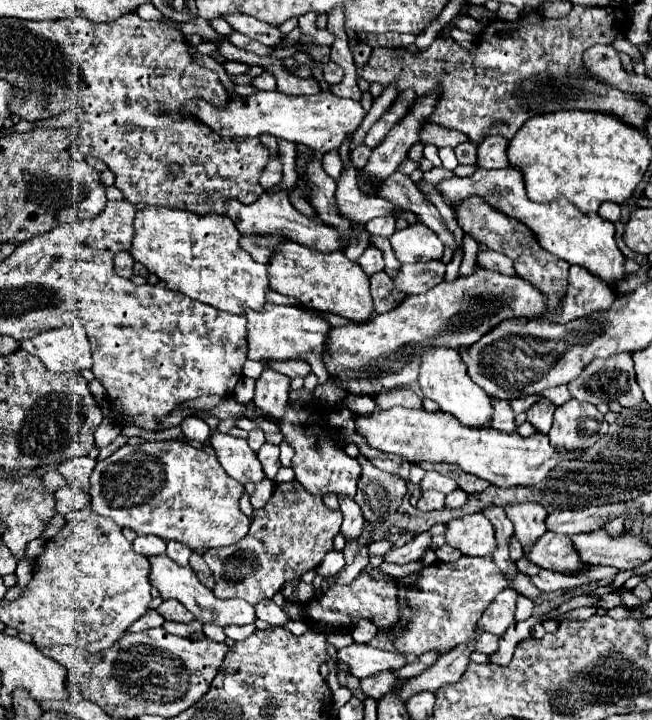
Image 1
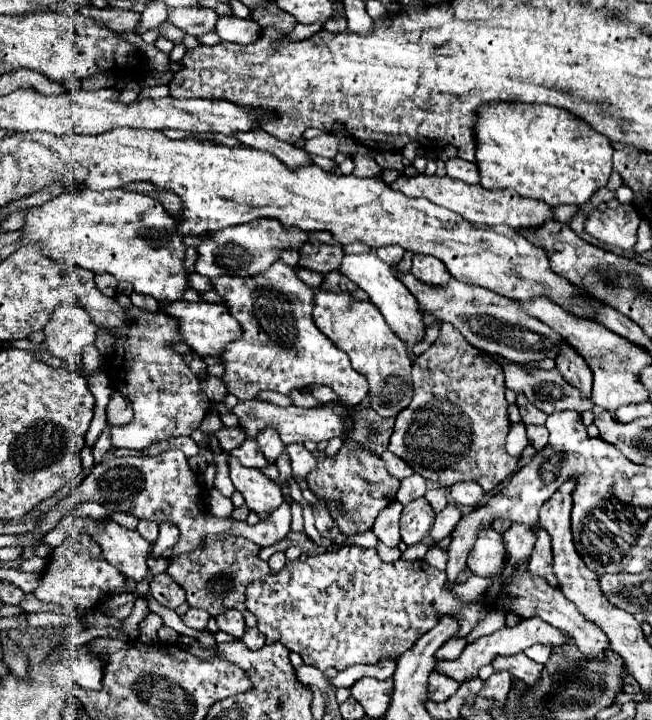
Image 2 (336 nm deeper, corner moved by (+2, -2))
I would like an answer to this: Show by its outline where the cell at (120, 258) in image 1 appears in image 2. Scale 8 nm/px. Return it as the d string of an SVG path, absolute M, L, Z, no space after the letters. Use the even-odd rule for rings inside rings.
M97 275L95 283L97 283L97 289L103 295L107 295L107 297L115 297L117 295L117 281L111 275Z

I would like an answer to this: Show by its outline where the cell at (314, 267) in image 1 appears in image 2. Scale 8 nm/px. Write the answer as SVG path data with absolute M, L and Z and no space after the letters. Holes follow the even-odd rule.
M315 291L315 305L313 305L313 321L319 327L335 347L345 351L351 359L351 365L355 371L361 371L361 375L369 383L369 397L371 397L371 407L377 411L381 417L397 417L399 411L403 411L413 397L413 385L411 385L411 365L413 359L407 351L407 345L387 327L383 315L375 309L373 303L369 301L355 301L349 293L329 293L329 291Z

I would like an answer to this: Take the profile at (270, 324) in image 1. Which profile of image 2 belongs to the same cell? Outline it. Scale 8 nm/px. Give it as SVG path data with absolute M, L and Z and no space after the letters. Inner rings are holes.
M175 301L175 303L159 303L159 311L167 317L175 319L179 323L179 335L183 335L183 343L189 345L191 351L195 351L199 357L207 355L221 355L223 347L235 339L241 337L241 325L229 315L227 307L217 303L187 303L187 301Z

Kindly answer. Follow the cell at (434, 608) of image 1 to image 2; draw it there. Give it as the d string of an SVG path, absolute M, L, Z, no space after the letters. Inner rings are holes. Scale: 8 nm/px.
M525 653L509 655L509 657L497 657L493 661L493 667L495 667L495 671L503 671L503 669L509 671L515 679L525 681L529 687L535 687L539 683L541 671L543 671L543 665L535 663Z

